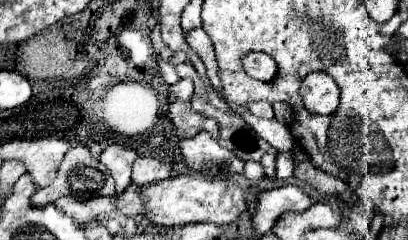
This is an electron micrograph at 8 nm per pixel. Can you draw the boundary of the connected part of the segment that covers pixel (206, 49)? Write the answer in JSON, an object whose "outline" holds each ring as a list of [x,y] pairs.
{"outline":[[[196,28],[196,30],[192,30],[192,32],[188,34],[188,44],[190,44],[190,48],[200,56],[200,60],[204,62],[204,66],[206,66],[206,70],[208,70],[210,86],[212,86],[212,88],[220,94],[220,98],[224,100],[222,84],[220,84],[220,78],[218,78],[218,64],[216,64],[212,40],[208,38],[208,34],[206,34],[202,28]]]}

